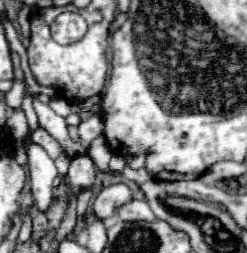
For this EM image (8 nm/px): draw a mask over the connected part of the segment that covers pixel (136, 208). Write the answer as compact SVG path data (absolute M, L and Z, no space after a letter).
M131 199L129 203L125 203L119 213L117 213L123 221L155 221L157 217L153 215L153 211L149 209L149 205L143 199Z

